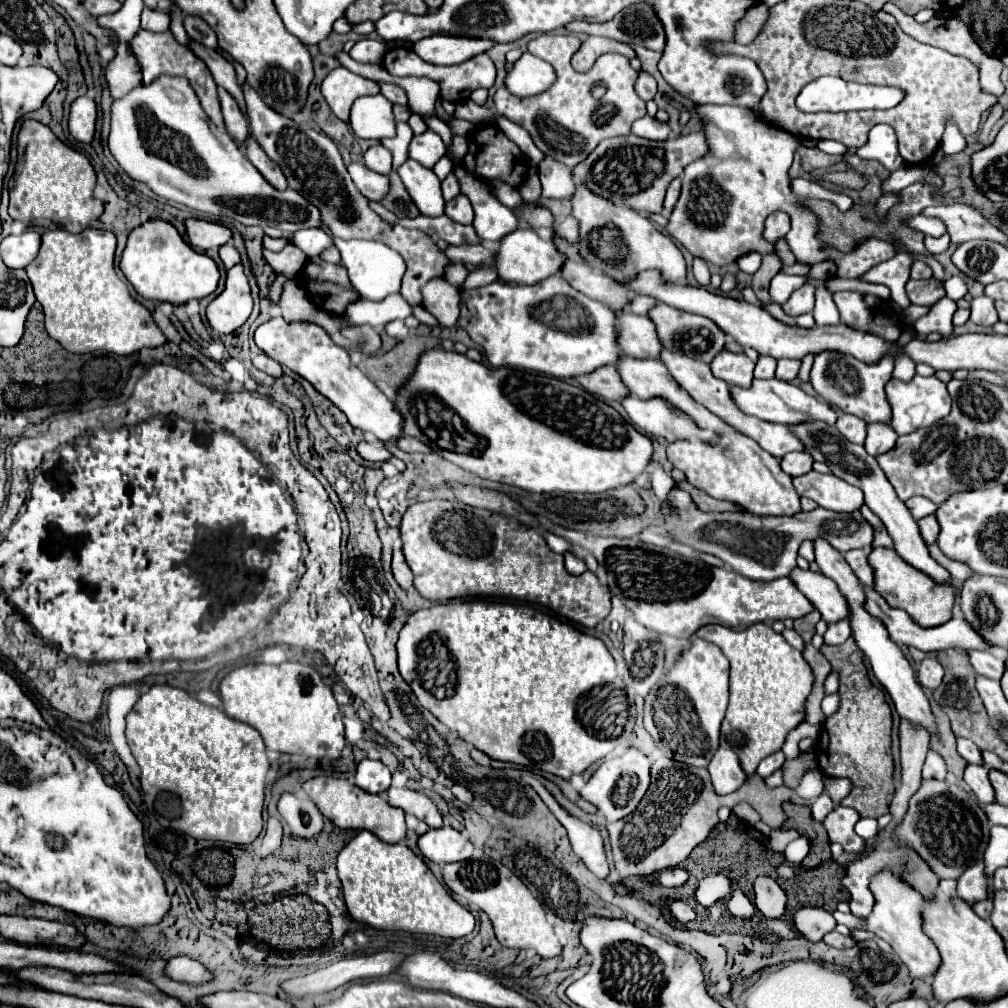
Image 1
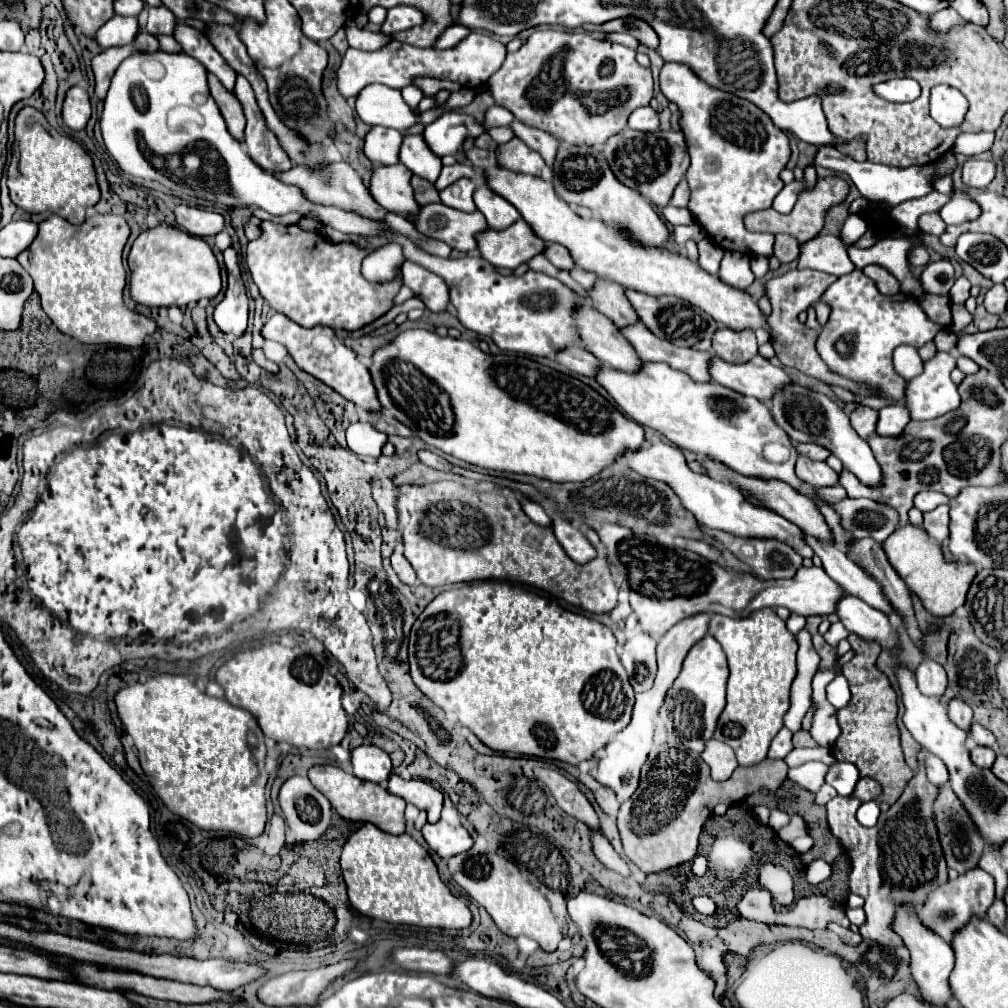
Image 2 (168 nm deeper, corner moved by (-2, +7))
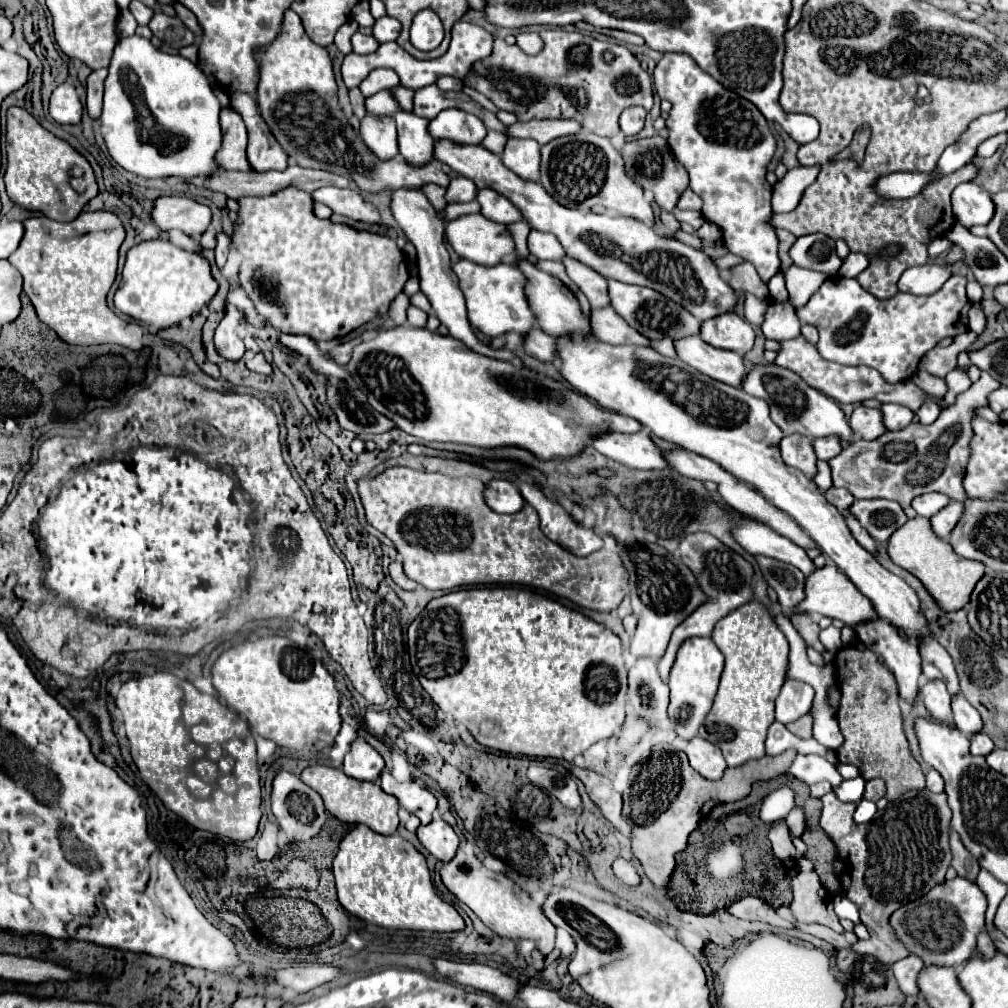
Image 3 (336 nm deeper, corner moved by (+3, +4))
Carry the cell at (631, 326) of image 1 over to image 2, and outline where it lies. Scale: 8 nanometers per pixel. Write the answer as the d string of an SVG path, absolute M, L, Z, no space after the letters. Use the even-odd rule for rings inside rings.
M598 279L594 289L590 291L594 307L606 315L618 329L624 329L624 325L634 325L640 321L636 317L636 309L632 309L632 303L626 297L626 289L618 283L602 281Z

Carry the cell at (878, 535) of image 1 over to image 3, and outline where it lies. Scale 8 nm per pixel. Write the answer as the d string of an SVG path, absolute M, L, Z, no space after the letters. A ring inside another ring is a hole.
M981 372L979 382L975 382L967 392L961 392L957 396L957 402L949 408L945 408L939 418L929 424L923 426L919 422L911 422L907 428L897 430L897 432L885 432L883 436L867 442L867 440L855 440L853 444L849 444L839 456L831 458L827 464L831 466L833 472L833 486L843 486L847 488L855 498L887 498L887 500L895 500L899 502L903 508L907 508L911 504L911 500L919 494L927 494L927 492L941 492L951 496L951 500L965 500L965 492L963 492L963 476L965 476L965 466L969 460L969 440L971 440L971 418L975 416L975 408L977 406L987 406L987 396L997 390L1001 384L987 372Z

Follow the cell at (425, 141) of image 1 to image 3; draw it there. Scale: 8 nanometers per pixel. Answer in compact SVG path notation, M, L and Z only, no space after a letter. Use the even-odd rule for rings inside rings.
M443 110L429 124L429 134L435 140L453 140L457 144L481 144L487 128L477 116L471 116L463 110Z

